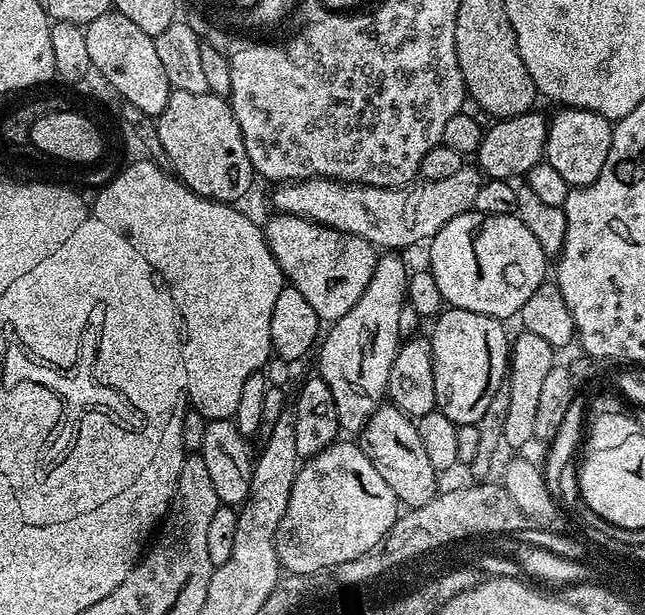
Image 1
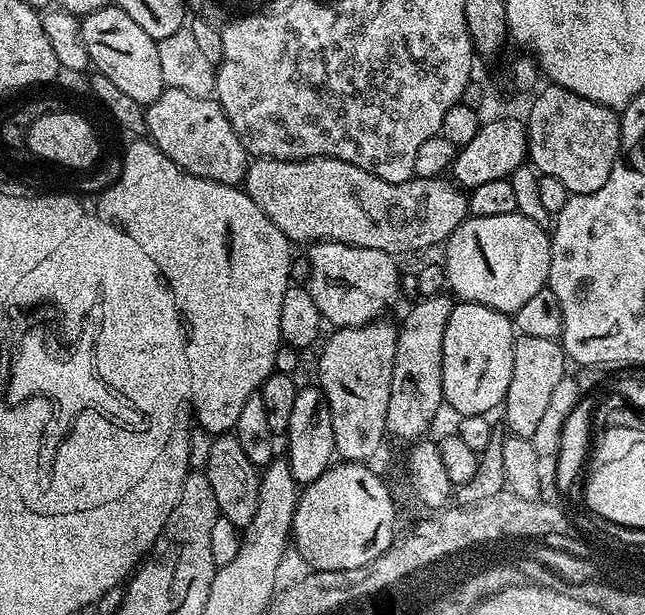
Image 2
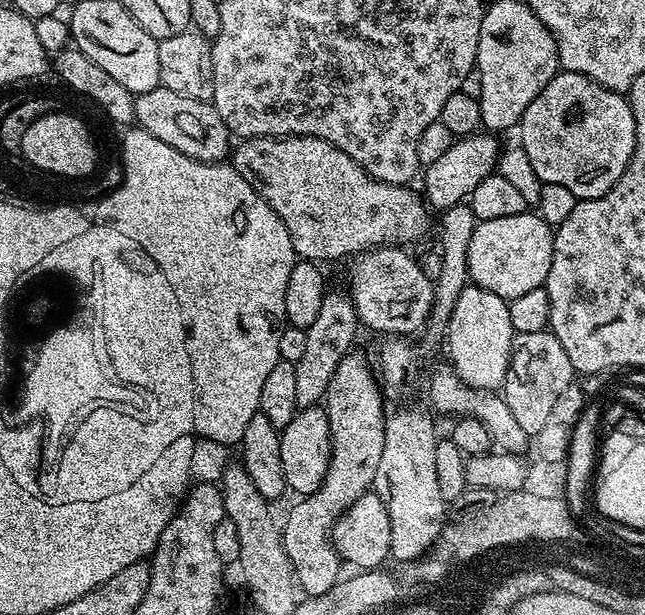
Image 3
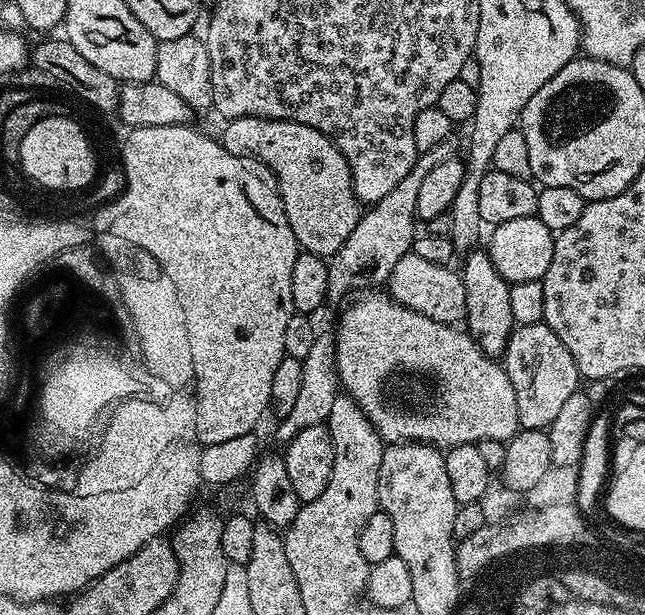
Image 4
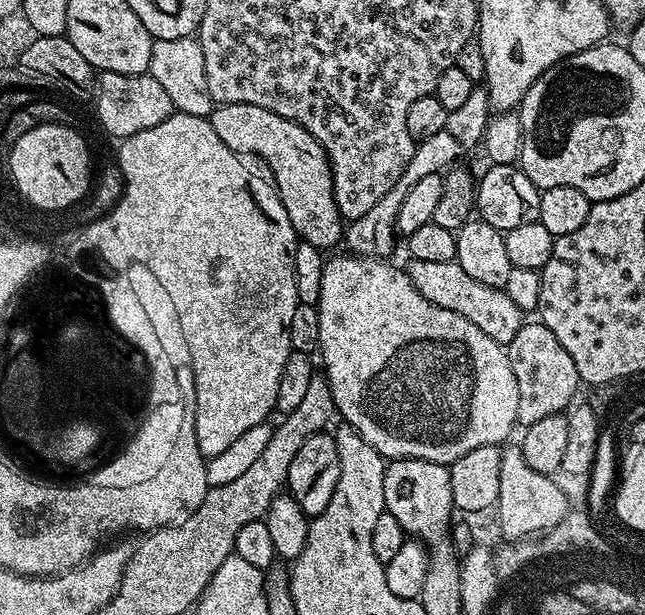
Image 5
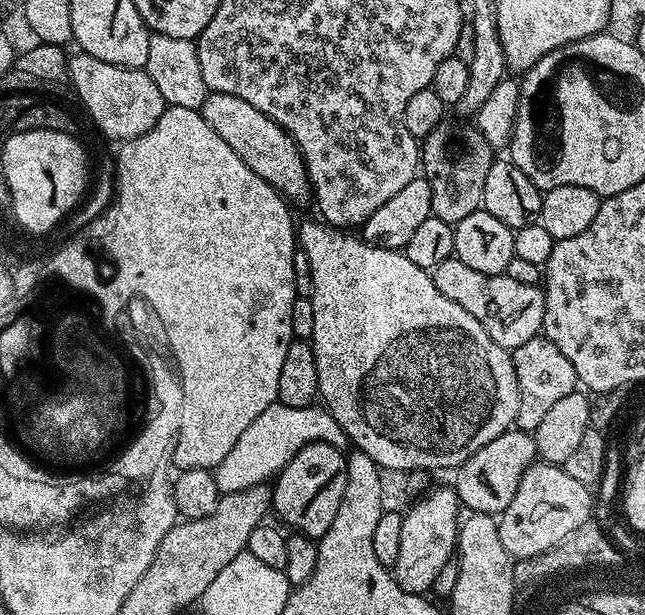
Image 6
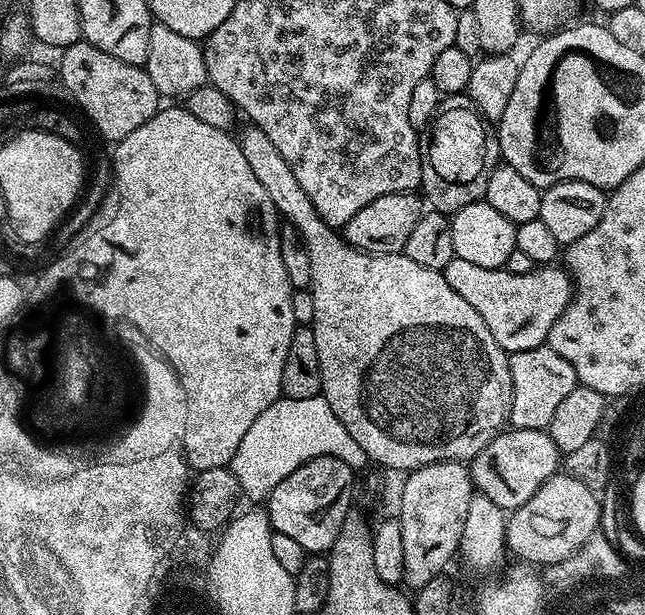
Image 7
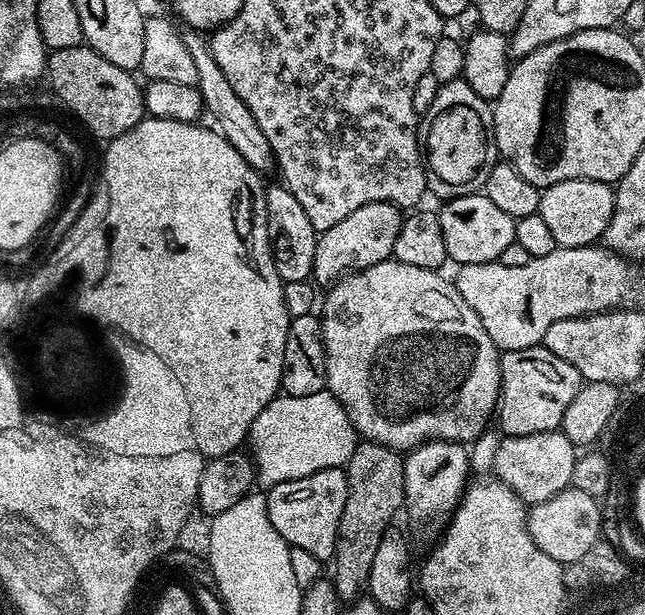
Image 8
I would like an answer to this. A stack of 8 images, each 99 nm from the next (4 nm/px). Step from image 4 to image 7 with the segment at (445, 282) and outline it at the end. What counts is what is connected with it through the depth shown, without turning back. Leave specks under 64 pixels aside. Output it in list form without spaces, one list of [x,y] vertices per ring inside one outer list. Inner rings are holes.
[[[453,256],[442,271],[446,282],[478,310],[486,330],[494,334],[494,342],[509,354],[541,347],[562,310],[572,301],[574,291],[572,277],[560,266],[536,266],[526,274],[514,274],[507,267],[477,266],[475,262],[466,262],[466,258]]]

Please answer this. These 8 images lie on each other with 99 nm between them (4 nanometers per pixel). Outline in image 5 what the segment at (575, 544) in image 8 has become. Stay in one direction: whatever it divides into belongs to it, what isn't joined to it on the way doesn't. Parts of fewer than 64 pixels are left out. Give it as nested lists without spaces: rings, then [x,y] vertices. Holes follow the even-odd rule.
[[[508,442],[500,448],[500,478],[495,511],[500,511],[500,528],[512,542],[539,537],[556,527],[570,511],[566,496],[552,476],[538,474],[526,462],[523,447]]]

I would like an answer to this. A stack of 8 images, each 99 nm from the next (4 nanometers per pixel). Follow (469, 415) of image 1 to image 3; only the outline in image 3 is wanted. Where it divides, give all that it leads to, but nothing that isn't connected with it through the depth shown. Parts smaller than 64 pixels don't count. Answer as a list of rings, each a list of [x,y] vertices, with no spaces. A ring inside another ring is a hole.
[[[469,283],[462,294],[458,294],[454,314],[450,314],[446,337],[447,359],[471,388],[499,389],[508,373],[513,335],[508,301],[498,294],[490,294],[490,290],[482,290],[478,285]]]

